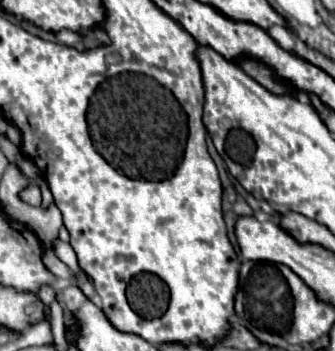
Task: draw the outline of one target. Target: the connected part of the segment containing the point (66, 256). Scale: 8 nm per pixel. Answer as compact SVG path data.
M58 241L56 243L56 247L54 247L54 251L56 251L56 255L76 273L80 273L80 275L86 275L84 271L82 271L82 267L78 265L78 259L76 259L76 253L74 253L74 249L70 247L70 243L64 243L64 241Z

